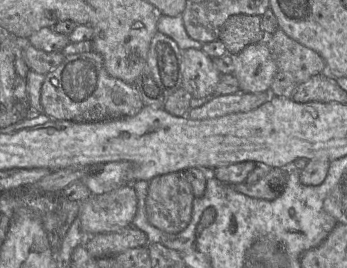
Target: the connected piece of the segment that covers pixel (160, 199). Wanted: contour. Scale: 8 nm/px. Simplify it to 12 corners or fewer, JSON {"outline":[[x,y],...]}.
{"outline":[[182,172],[148,182],[149,223],[166,233],[189,224],[195,196]]}

